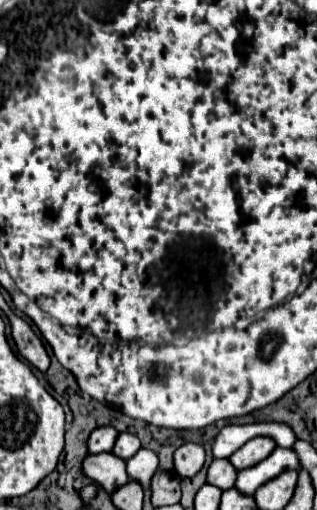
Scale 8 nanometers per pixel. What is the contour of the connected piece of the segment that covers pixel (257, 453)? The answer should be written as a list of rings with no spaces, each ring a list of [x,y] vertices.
[[[254,437],[250,441],[246,441],[236,453],[230,455],[232,465],[240,471],[246,467],[252,467],[256,463],[260,463],[262,459],[266,459],[272,451],[274,451],[276,443],[270,437]]]

